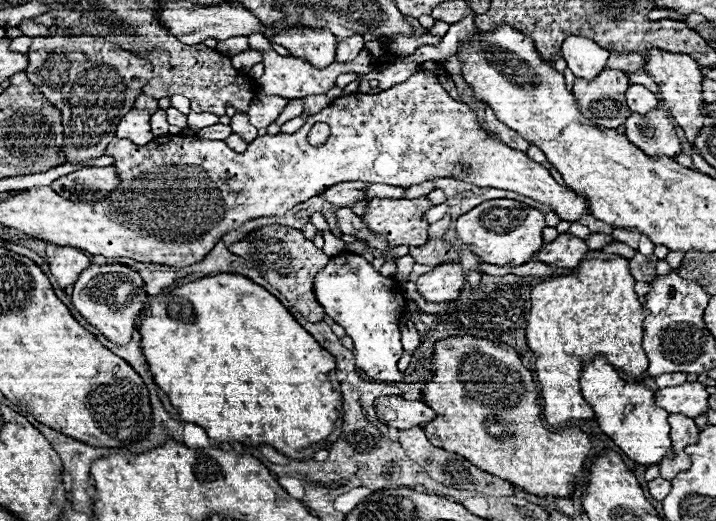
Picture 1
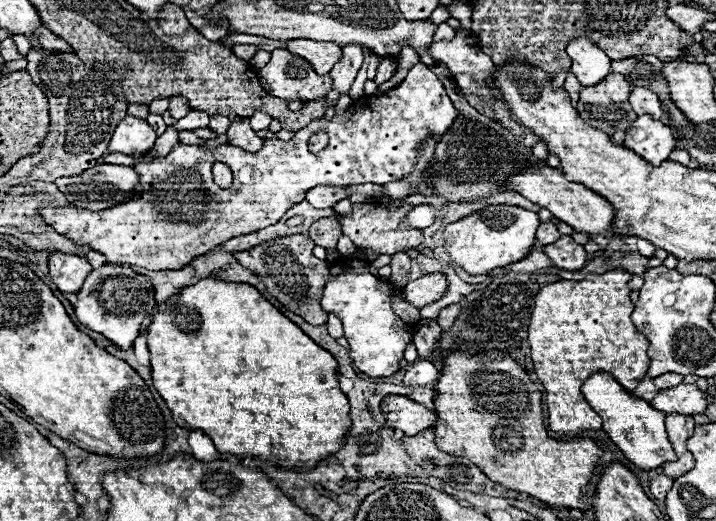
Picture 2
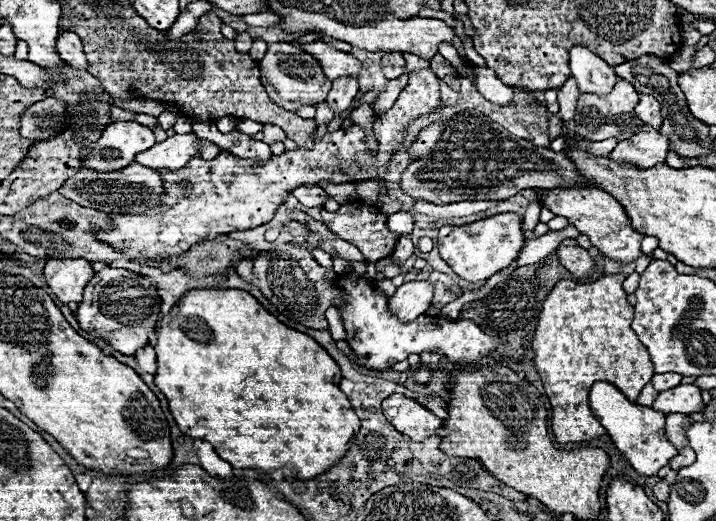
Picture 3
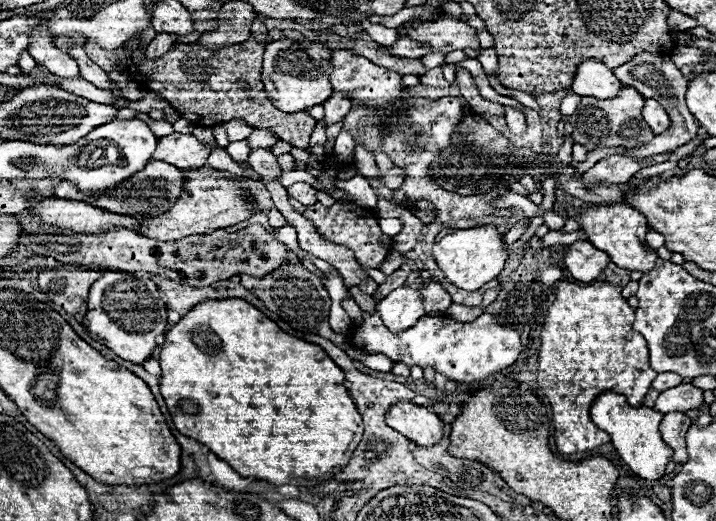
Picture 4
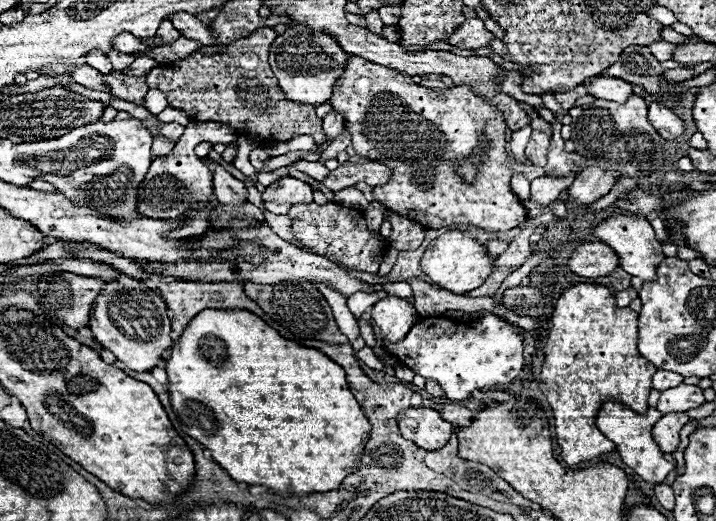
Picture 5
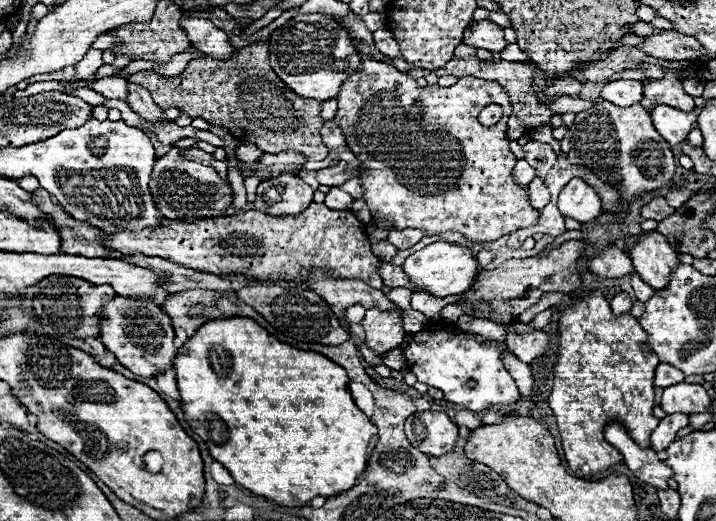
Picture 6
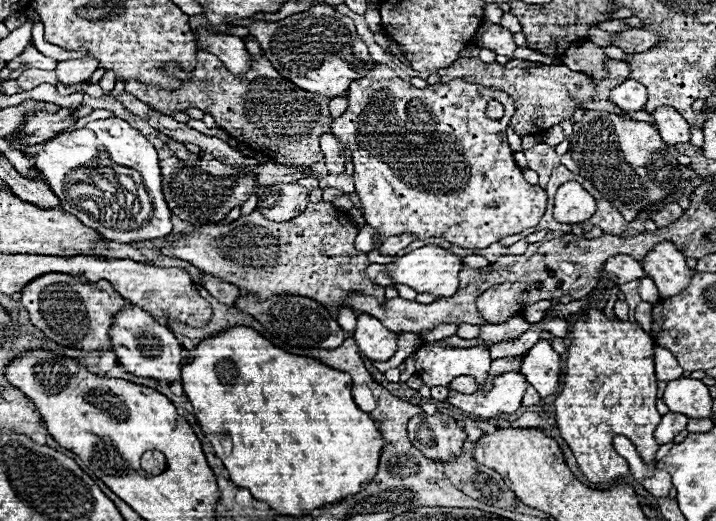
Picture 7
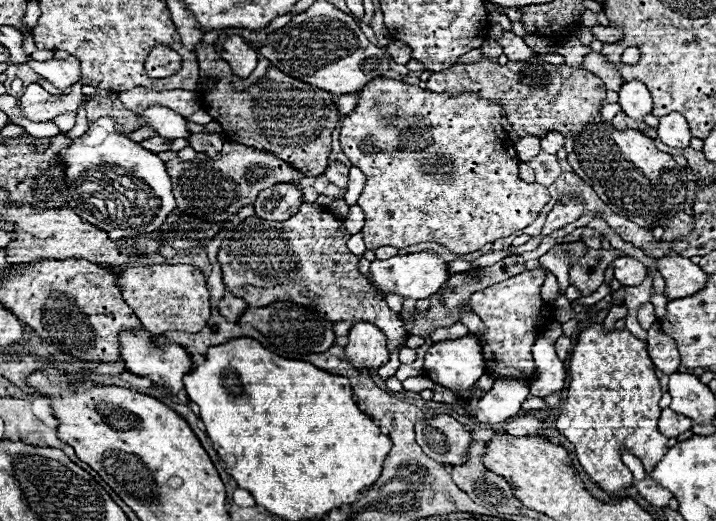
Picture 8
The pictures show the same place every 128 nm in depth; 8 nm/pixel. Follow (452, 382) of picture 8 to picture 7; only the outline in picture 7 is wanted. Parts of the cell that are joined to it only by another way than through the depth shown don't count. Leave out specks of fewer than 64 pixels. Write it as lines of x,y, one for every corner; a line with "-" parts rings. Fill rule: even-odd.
424,342
414,354
416,374
426,386
450,386
456,376
474,376
482,386
490,372
490,352
478,348
454,348
-
506,372
494,378
494,384
488,392
478,390
474,394
460,394
456,390
448,390
448,402
480,418
494,418
498,416
498,412
500,414
516,412
520,408
524,390
526,390
524,376
516,372

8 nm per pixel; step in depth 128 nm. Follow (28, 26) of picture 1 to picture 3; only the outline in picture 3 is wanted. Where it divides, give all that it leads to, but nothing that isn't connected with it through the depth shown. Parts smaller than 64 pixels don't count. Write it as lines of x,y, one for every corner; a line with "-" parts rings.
60,32
60,36
56,38
56,50
58,50
60,58
64,58
70,66
76,66
80,70
88,68
88,62
86,62
84,52
82,52
82,42
76,34

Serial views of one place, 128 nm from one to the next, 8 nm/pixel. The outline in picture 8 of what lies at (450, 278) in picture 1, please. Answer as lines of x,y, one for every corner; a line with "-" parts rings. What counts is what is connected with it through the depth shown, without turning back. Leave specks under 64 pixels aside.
356,322
350,330
346,358
358,368
380,368
388,362
384,332
370,322

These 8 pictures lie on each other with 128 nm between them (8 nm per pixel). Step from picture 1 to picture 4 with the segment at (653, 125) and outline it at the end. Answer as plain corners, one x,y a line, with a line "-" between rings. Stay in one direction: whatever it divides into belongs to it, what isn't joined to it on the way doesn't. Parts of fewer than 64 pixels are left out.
612,154
608,158
602,158
596,162
586,174
586,182
600,182
600,184
624,184
628,182
638,170
646,168
648,164
640,158
624,156
624,154

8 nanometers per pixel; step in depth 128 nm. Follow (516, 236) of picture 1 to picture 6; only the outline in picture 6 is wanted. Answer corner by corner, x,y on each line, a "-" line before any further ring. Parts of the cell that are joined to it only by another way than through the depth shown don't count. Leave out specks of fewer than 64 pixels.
438,240
434,244
428,244
420,252
408,256
402,268
414,284
426,288
430,294
440,296
440,298
454,296
454,294
464,294
472,286
472,280
476,278
476,274
480,272
476,254
470,248
450,244
446,240

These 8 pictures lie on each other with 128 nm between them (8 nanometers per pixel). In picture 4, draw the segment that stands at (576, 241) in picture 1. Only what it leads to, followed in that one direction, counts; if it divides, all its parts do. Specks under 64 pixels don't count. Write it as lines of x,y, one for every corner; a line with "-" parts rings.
574,242
568,246
564,264
570,270
574,278
580,282
592,282
596,276
602,274
602,270
608,266
610,258
596,250
590,242

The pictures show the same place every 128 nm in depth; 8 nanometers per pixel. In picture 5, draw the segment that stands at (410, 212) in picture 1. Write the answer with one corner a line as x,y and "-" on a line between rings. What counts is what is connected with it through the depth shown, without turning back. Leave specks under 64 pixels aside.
312,202
312,204
294,206
288,216
292,218
292,232
306,248
310,248
310,252
326,256
332,262
340,262
350,270
378,274
378,266
388,250
388,244
378,234
368,230
360,210
346,208
334,202
328,202
324,206

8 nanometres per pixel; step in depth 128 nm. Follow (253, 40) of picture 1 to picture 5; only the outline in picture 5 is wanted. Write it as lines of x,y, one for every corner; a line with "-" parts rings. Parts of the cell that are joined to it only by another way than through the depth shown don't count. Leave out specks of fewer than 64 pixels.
300,24
290,26
286,32
278,34
270,46
270,56
268,56
270,68
286,100
292,100
296,104
312,104
312,106
318,106
330,100
332,86
336,78
340,78
346,60
348,60
348,54
340,50
334,38
322,32
312,32

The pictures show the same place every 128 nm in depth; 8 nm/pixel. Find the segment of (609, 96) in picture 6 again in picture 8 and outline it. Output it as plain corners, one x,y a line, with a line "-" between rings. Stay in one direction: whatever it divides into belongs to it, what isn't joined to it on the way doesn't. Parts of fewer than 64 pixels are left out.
638,80
622,84
618,92
618,104
630,118
636,120
642,120
646,114
652,112
652,96
648,88

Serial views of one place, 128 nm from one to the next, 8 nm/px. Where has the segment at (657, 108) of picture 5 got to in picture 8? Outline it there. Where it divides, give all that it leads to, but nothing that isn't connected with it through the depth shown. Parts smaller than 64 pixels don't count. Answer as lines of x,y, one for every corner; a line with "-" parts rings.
672,112
666,114
662,118
658,118
658,138
674,148
688,148
690,146
690,128
686,118
680,112

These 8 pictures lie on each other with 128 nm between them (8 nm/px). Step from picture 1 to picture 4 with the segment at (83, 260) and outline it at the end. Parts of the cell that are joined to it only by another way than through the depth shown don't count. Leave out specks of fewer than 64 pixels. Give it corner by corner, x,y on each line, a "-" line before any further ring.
58,266
52,270
44,270
38,276
40,292
48,296
54,304
62,306
70,316
76,316
82,322
86,310
86,298
92,282
96,282
102,272
82,270
78,266

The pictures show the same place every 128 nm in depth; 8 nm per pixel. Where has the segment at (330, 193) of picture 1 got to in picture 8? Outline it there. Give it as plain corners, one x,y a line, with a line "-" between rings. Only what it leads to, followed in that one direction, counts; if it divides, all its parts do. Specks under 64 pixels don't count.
276,184
262,190
254,202
256,216
264,220
284,222
302,206
302,188
298,184

